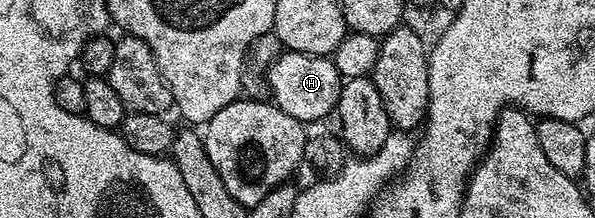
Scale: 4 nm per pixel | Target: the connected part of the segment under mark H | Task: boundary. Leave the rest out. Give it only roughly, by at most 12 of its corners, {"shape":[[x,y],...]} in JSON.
{"shape":[[283,52],[264,75],[275,106],[303,124],[336,109],[334,59]]}

